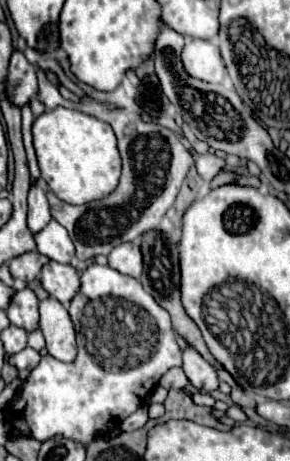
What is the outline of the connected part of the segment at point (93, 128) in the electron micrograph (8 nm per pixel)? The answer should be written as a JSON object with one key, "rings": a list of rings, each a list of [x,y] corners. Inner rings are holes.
{"rings":[[[57,107],[33,121],[33,145],[41,179],[65,203],[83,205],[111,195],[121,177],[121,155],[117,137],[109,123],[77,109]]]}

